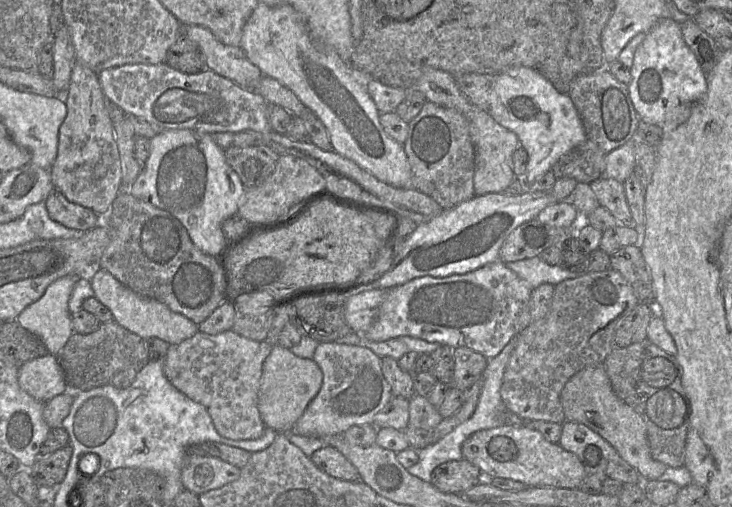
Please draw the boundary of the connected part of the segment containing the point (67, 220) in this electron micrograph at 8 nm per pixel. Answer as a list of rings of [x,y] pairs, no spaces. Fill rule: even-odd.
[[[55,187],[45,199],[49,217],[63,226],[89,231],[98,225],[98,215],[91,209],[70,202]]]

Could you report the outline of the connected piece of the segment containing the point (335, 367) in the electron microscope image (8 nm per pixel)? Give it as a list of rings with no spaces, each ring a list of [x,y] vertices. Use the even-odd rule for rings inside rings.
[[[319,342],[313,360],[321,368],[321,388],[309,403],[291,432],[300,436],[322,438],[343,434],[356,425],[372,424],[373,418],[394,397],[381,369],[381,358],[362,346],[337,342]]]

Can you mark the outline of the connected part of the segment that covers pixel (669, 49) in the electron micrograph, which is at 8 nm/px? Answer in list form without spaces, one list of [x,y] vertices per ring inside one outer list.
[[[670,18],[660,20],[648,33],[635,51],[630,68],[629,95],[639,118],[656,125],[663,125],[667,115],[676,107],[692,104],[703,98],[708,90],[706,73],[702,70],[694,53],[685,43],[680,24]]]

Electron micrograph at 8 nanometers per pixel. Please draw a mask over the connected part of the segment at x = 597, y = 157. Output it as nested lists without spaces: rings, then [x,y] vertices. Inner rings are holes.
[[[586,140],[562,155],[552,167],[552,172],[556,179],[573,178],[590,184],[602,177],[606,154],[595,143]]]

